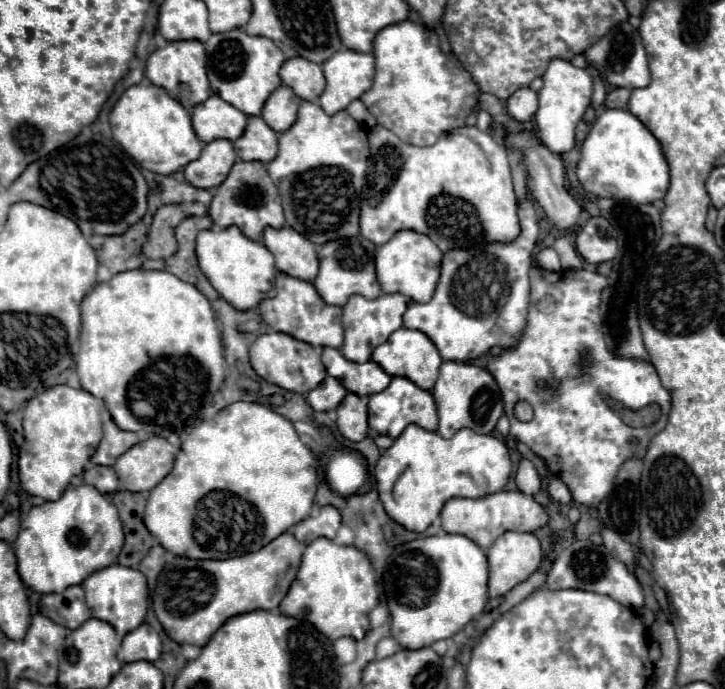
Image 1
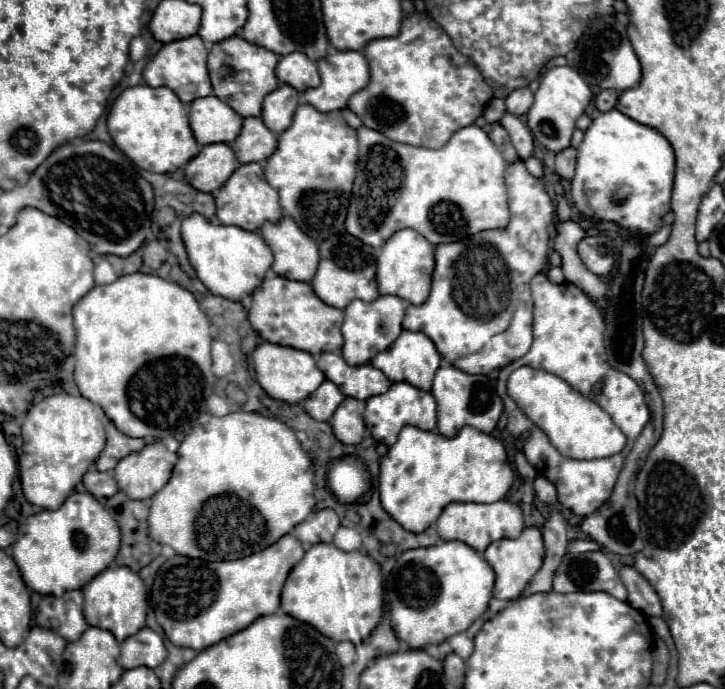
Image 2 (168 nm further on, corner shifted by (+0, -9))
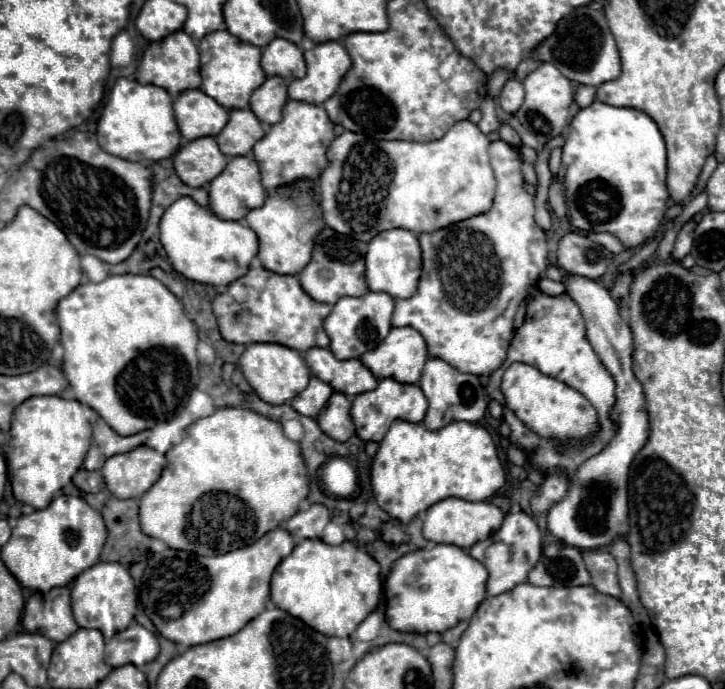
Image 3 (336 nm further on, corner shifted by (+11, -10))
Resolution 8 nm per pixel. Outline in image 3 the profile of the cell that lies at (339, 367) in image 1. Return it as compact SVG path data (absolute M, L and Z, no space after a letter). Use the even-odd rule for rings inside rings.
M310 348L304 356L310 372L330 384L336 392L356 396L376 388L378 380L360 360L336 360L328 348Z

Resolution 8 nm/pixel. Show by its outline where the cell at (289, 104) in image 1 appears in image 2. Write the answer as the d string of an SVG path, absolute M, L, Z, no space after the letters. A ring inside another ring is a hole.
M279 85L263 99L263 113L261 119L273 133L285 131L291 125L291 115L299 105L301 93L291 85Z

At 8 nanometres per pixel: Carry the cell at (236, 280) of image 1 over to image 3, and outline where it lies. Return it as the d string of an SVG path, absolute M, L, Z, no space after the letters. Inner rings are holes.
M188 196L178 198L164 212L160 220L160 242L176 272L188 280L210 286L232 284L232 280L238 280L248 272L254 256L258 254L258 238L248 226L242 222L220 220Z

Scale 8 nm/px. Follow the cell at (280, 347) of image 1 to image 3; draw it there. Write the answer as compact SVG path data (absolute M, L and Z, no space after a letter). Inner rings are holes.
M250 344L240 356L240 368L254 392L268 404L290 402L308 386L310 380L310 370L304 358L296 350L284 348L282 344Z

